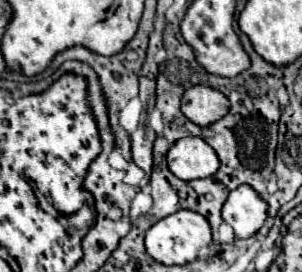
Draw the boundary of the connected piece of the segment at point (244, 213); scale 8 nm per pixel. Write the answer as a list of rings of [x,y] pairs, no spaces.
[[[240,185],[228,195],[222,207],[222,219],[234,229],[236,239],[248,239],[264,225],[266,203],[250,185]]]

